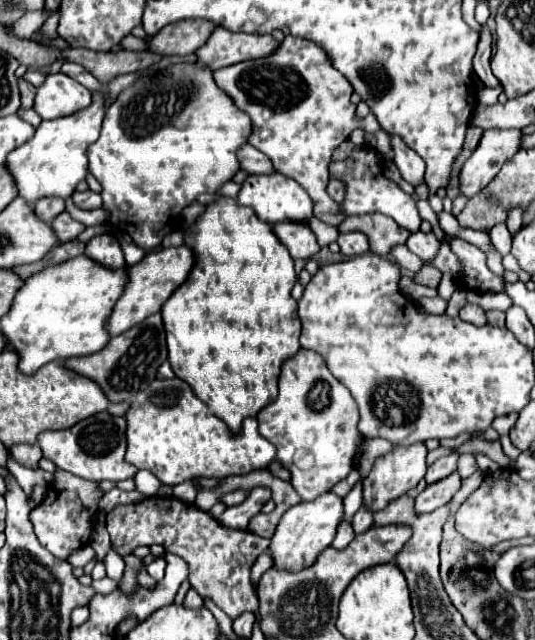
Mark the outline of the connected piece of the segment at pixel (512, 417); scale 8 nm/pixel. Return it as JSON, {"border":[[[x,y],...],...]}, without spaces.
{"border":[[[510,413],[508,415],[503,415],[501,417],[495,418],[491,426],[493,426],[493,428],[498,432],[500,436],[506,435],[509,434],[517,418],[518,413]]]}

